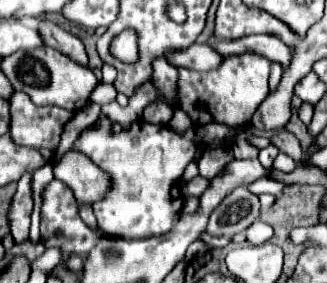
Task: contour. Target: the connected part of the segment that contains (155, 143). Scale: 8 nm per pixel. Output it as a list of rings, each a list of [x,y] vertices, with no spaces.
[[[142,118],[134,121],[128,132],[112,134],[110,126],[110,120],[98,120],[98,130],[86,130],[74,144],[94,164],[112,172],[114,190],[94,208],[98,228],[122,238],[148,238],[170,232],[184,208],[180,176],[194,160],[196,144],[166,130],[162,124],[150,124]]]

